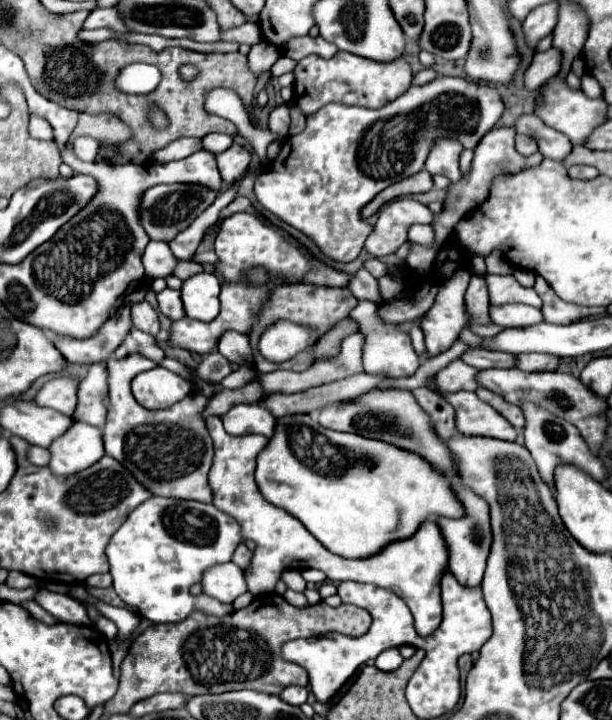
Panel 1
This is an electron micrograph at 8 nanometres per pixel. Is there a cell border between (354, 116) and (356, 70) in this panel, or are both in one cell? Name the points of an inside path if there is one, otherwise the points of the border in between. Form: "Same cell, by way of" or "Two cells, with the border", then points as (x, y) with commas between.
Two cells, with the border (305, 116), (319, 111), (330, 103), (341, 103), (370, 109), (380, 108), (386, 103), (397, 99), (413, 84)

